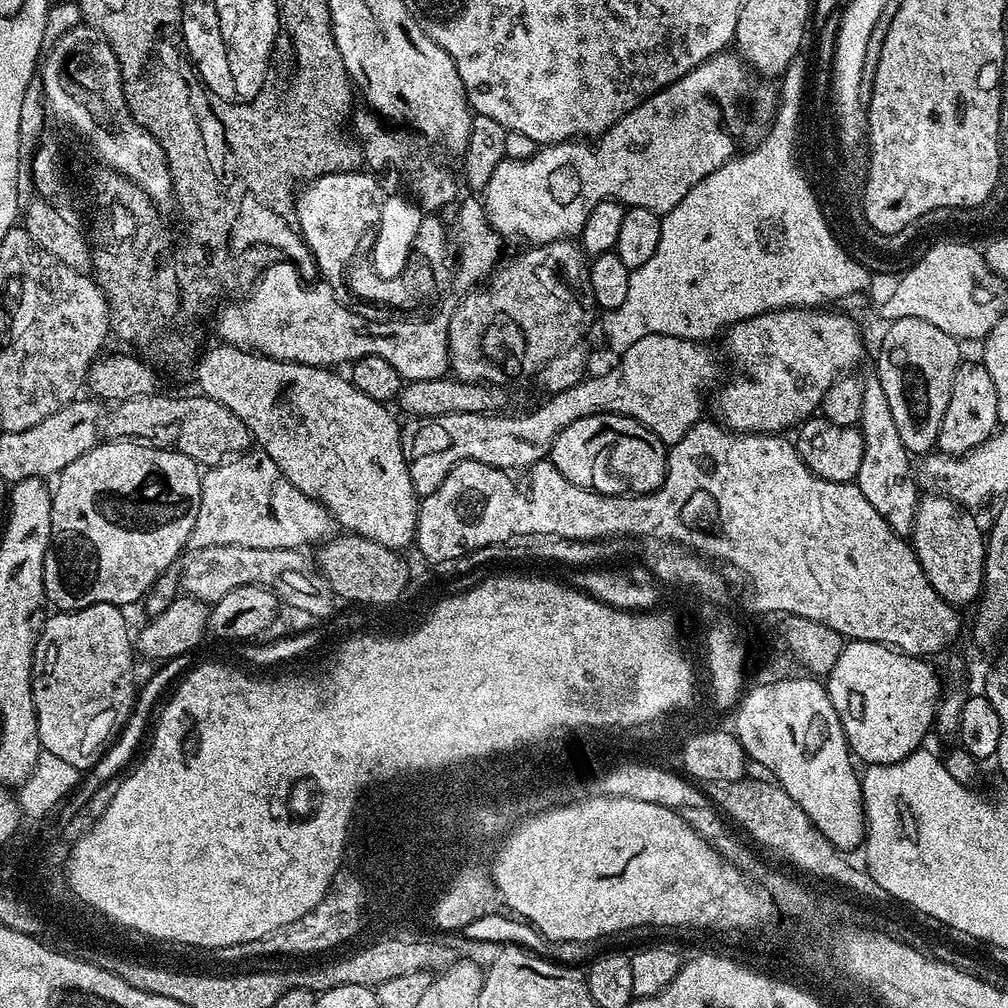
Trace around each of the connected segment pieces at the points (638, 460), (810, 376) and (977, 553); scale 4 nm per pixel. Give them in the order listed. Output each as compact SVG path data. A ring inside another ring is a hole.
M594 414L570 422L552 447L550 462L579 488L620 494L625 489L636 494L655 492L668 472L669 449L646 426L634 418L618 414Z
M805 306L802 308L776 308L773 312L763 312L754 318L746 318L737 324L728 325L723 333L724 348L728 351L728 356L732 359L732 377L721 386L716 392L716 397L711 397L710 404L716 407L715 419L719 421L723 427L739 434L742 432L763 432L765 434L784 434L789 430L795 429L804 423L819 409L824 392L836 381L840 376L851 373L856 370L860 364L860 359L864 356L864 340L860 337L860 328L855 324L853 317L847 312L833 310L828 306Z
M939 494L921 495L916 506L916 517L910 543L916 551L916 561L922 566L930 586L946 603L975 605L984 591L984 546L985 533L973 513L952 500Z

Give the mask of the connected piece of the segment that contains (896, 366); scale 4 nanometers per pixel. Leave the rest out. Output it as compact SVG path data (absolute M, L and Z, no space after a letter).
M902 318L887 325L880 340L880 353L876 356L875 379L880 381L898 426L898 438L910 454L928 454L936 448L938 430L942 430L942 414L950 403L950 386L954 374L962 363L961 341L950 334L922 322L922 318Z

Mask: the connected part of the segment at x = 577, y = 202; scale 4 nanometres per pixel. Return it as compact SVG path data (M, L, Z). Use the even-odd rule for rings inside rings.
M725 50L719 52L716 56L711 56L706 62L694 66L694 70L690 70L690 74L678 78L678 82L674 82L670 86L666 86L662 90L653 92L652 95L646 97L642 103L634 106L634 110L630 110L622 118L618 118L618 122L614 122L614 126L610 126L605 130L595 143L565 142L562 144L550 144L537 147L536 153L525 160L509 160L505 158L502 162L498 162L498 166L494 166L494 174L490 174L490 182L482 190L484 212L488 215L492 229L495 232L499 232L501 237L517 236L520 240L529 240L527 243L532 246L549 244L555 240L563 240L565 238L579 237L590 210L594 210L594 206L598 206L598 202L603 200L618 200L628 208L645 208L657 214L669 212L674 210L674 206L678 206L678 202L682 202L682 198L686 198L686 194L690 194L690 190L694 190L694 186L698 186L698 182L702 182L702 178L714 174L714 170L718 170L718 166L722 166L727 160L737 155L742 146L745 149L755 148L756 145L764 140L764 135L768 133L769 128L772 127L772 120L776 117L777 103L778 88L771 79L753 71L749 65L740 59L735 51Z

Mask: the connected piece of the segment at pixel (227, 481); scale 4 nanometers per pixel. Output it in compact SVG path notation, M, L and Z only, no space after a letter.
M245 450L222 464L211 465L200 478L200 505L194 530L188 539L188 548L195 550L206 546L254 546L255 548L303 549L303 544L316 544L333 535L334 521L328 509L314 498L302 494L278 470L274 458L259 450Z

